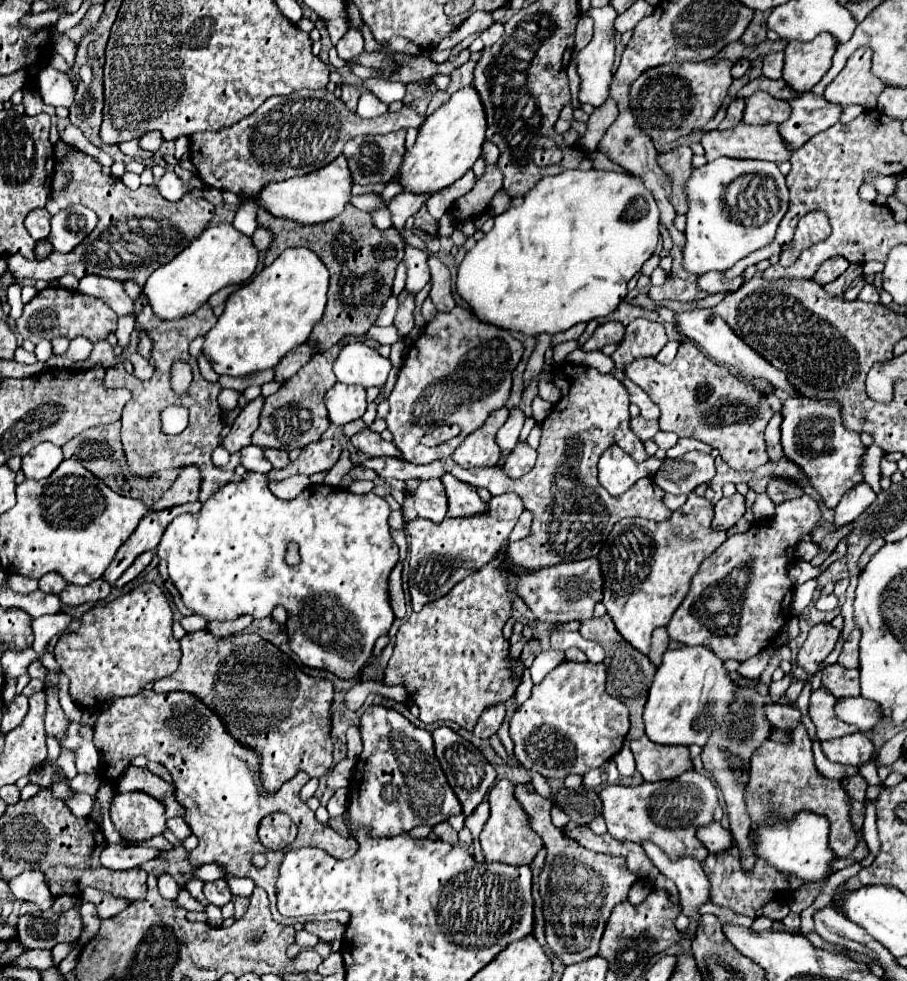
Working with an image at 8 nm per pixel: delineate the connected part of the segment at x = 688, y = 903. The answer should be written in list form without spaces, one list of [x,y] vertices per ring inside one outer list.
[[[643,844],[647,856],[653,860],[653,864],[659,868],[659,872],[673,880],[677,890],[679,890],[679,902],[683,908],[683,914],[695,922],[697,926],[701,924],[701,914],[697,912],[701,904],[709,902],[709,880],[697,860],[677,860],[671,862],[661,848],[655,844]]]

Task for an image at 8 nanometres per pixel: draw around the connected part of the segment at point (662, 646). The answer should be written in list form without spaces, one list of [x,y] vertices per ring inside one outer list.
[[[657,628],[657,632],[653,632],[653,636],[651,636],[651,646],[649,646],[649,660],[655,664],[655,666],[659,666],[659,662],[661,662],[661,656],[663,656],[663,652],[667,650],[667,642],[669,642],[669,634],[667,634],[667,630],[665,628]]]

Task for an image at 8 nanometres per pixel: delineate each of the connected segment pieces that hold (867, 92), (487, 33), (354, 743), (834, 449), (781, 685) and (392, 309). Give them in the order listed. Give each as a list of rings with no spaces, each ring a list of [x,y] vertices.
[[[857,48],[837,78],[825,88],[823,96],[835,104],[861,104],[871,110],[885,90],[885,84],[871,72],[871,58],[871,48]]]
[[[495,22],[491,28],[483,30],[483,32],[479,34],[479,38],[483,40],[485,48],[489,48],[489,46],[493,46],[497,40],[501,40],[501,36],[503,36],[503,30],[505,30],[505,26],[503,26],[501,22]]]
[[[351,726],[351,728],[347,730],[347,746],[349,746],[347,756],[353,758],[353,760],[357,760],[357,756],[359,756],[361,750],[363,750],[363,742],[361,742],[361,734],[359,734],[359,726]]]
[[[787,398],[781,408],[781,446],[787,458],[803,468],[811,484],[823,496],[829,508],[835,508],[841,496],[863,480],[859,472],[859,462],[865,452],[861,436],[849,432],[841,424],[841,414],[837,404],[811,398]]]
[[[791,672],[785,674],[779,682],[771,682],[771,684],[769,684],[769,688],[771,688],[771,700],[777,702],[779,696],[783,696],[783,694],[787,692],[787,688],[789,688],[791,682],[793,682],[793,674],[791,674]]]
[[[390,296],[387,302],[383,305],[377,320],[375,320],[376,326],[387,327],[393,324],[394,317],[398,311],[398,299],[397,297]]]

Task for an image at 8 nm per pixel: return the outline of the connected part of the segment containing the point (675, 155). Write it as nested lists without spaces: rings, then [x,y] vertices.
[[[679,144],[677,148],[659,154],[661,168],[665,168],[665,172],[669,172],[669,176],[673,176],[673,194],[669,200],[677,208],[677,214],[687,214],[687,210],[689,210],[685,188],[687,188],[687,180],[691,178],[691,172],[693,172],[691,160],[693,160],[693,152],[685,144]]]

